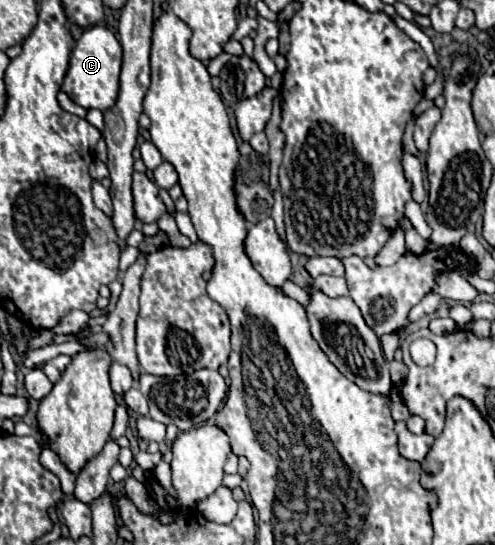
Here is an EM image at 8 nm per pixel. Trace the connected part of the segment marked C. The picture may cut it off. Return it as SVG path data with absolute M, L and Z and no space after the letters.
M105 26L85 28L71 52L69 68L67 68L65 80L61 84L61 90L75 104L79 104L83 108L97 108L103 112L103 110L111 108L117 100L119 70L121 70L121 44L115 40L115 34Z

